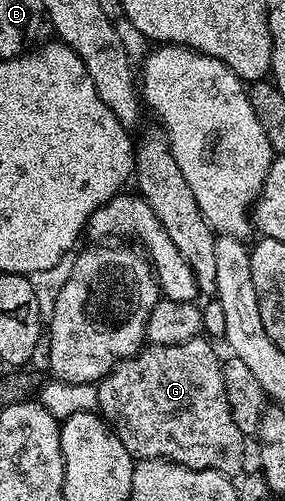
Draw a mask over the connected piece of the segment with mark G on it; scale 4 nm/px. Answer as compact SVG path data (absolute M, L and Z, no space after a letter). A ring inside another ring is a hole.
M203 336L193 340L185 340L185 344L177 344L176 346L153 346L147 344L134 358L124 358L106 376L99 379L97 383L98 413L103 421L110 426L113 433L121 440L121 444L125 444L125 448L131 453L132 458L136 460L163 458L167 462L176 462L194 470L215 470L218 474L226 474L228 476L239 476L244 473L243 461L247 458L247 446L243 443L246 442L245 436L241 432L241 428L237 428L237 424L233 424L233 412L229 412L229 400L225 396L225 380L223 379L221 358L215 355L215 350L210 345L214 346Z

